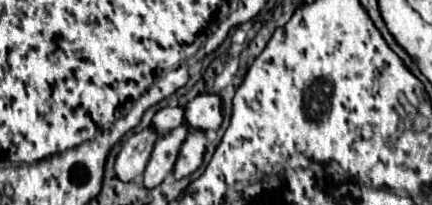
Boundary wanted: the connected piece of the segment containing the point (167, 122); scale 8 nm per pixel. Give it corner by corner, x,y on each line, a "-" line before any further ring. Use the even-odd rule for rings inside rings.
168,105
168,107
160,109
152,119
152,125
156,127
156,131
160,135
166,135
170,129
174,129
182,123
184,123
184,107
180,107
180,105

